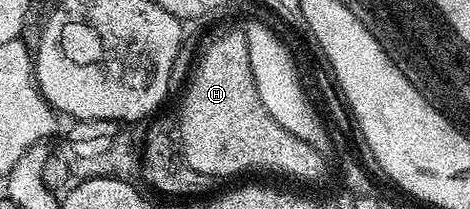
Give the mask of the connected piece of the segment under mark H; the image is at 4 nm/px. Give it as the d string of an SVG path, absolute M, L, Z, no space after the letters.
M240 29L218 36L205 49L204 56L201 57L200 64L188 83L184 104L180 107L178 143L190 169L213 177L236 175L247 167L265 167L268 171L281 171L282 174L293 175L296 179L316 179L323 173L326 160L323 154L317 152L306 141L300 140L294 133L287 132L266 111L255 87L254 73L251 72L247 37Z

